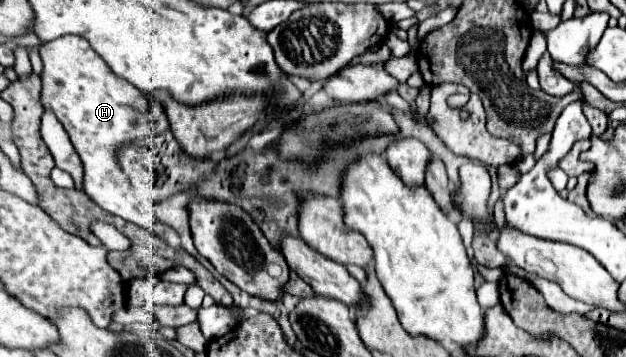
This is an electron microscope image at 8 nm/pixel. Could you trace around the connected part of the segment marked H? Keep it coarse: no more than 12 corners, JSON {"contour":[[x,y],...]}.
{"contour":[[84,37],[42,43],[40,103],[84,193],[152,231],[118,153],[170,127]]}

